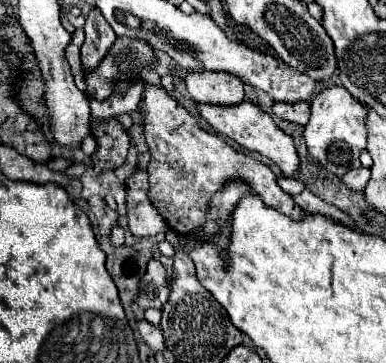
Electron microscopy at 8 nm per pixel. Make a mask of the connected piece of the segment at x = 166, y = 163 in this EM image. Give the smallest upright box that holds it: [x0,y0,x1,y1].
[139,85,305,235]

